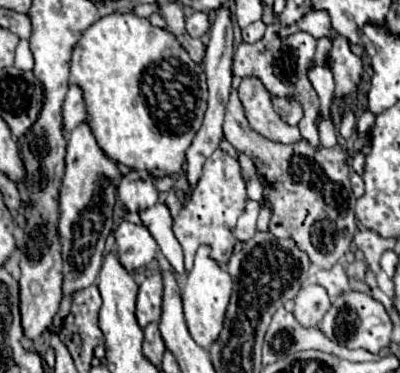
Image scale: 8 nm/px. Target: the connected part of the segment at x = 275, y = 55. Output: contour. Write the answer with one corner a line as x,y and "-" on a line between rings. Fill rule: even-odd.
270,24
266,28
264,38
256,44
242,42
234,54
232,72
234,72
234,76
240,76
240,78
258,76
270,94
286,94
286,96
302,102
304,118
300,122
300,134
312,148
320,148
318,130
316,130
316,116
320,112
320,104
318,104
318,96
306,76
306,70
310,68
310,64
314,60
316,38
310,36
308,32
296,32
290,38
284,38
284,44
282,44
282,40
278,38
278,28
280,28
280,24

